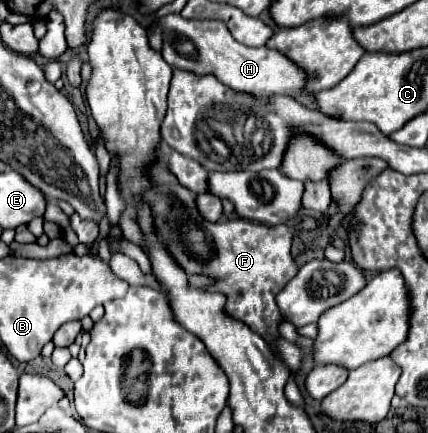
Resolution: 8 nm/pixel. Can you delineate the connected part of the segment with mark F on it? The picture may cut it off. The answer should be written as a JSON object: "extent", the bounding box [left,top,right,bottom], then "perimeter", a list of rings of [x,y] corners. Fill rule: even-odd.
{"extent":[149,145,299,351],"perimeter":[[[165,145],[157,147],[157,167],[153,167],[153,179],[157,179],[157,191],[149,195],[153,199],[153,217],[157,223],[157,235],[161,235],[161,243],[165,243],[165,249],[169,255],[173,255],[175,263],[187,271],[189,275],[207,275],[209,279],[215,279],[213,285],[207,285],[205,291],[209,293],[225,293],[225,313],[249,327],[253,327],[255,333],[259,333],[271,351],[275,351],[275,341],[279,335],[279,323],[285,321],[279,313],[279,307],[275,303],[275,295],[297,275],[299,267],[291,257],[291,239],[295,237],[293,227],[279,225],[279,227],[267,227],[263,223],[245,221],[245,219],[233,219],[233,221],[217,221],[209,223],[205,221],[195,205],[195,193],[185,189],[177,177],[171,173],[167,163],[167,153],[163,149]],[[201,233],[207,241],[211,241],[211,247],[203,247]]]}

